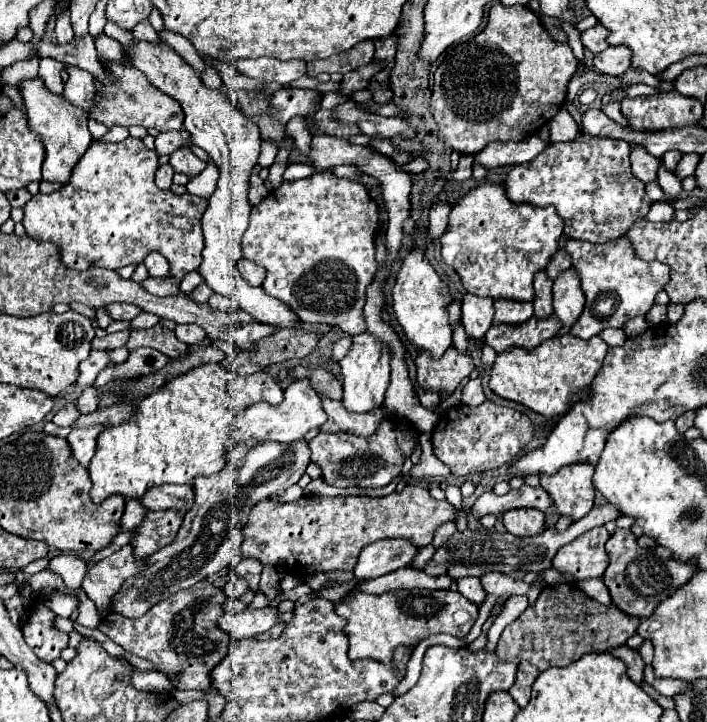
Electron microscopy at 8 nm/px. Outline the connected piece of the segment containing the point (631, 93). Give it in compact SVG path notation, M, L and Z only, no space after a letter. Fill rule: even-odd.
M633 84L630 87L626 87L624 92L628 97L634 98L637 96L650 96L659 93L656 88L648 86L646 84Z

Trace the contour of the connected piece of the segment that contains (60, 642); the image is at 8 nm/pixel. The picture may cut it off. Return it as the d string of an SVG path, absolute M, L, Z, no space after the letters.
M36 601L22 629L24 639L34 655L46 663L58 659L60 651L68 647L68 633L54 629L54 617L56 615L46 605Z

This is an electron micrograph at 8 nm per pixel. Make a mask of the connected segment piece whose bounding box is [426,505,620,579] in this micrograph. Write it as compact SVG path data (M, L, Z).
M604 505L604 507L592 507L592 511L588 515L584 515L582 519L573 522L566 531L556 531L552 527L544 529L544 533L538 533L534 537L512 537L510 533L496 533L496 531L474 531L474 529L466 529L466 531L456 531L454 537L450 537L450 541L446 541L446 545L438 547L434 551L434 557L426 563L426 573L428 575L450 575L454 579L460 577L480 577L488 571L500 571L510 575L512 571L546 571L548 567L552 567L552 557L556 555L556 551L574 541L577 537L586 533L588 529L594 529L598 525L604 525L608 521L616 521L620 517L620 513L614 509L614 505Z

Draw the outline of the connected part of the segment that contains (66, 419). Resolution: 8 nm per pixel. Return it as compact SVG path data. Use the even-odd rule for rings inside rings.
M70 403L70 405L66 405L64 409L60 409L60 411L54 415L52 421L54 421L56 425L72 425L78 417L80 417L80 413L76 411L74 403Z

